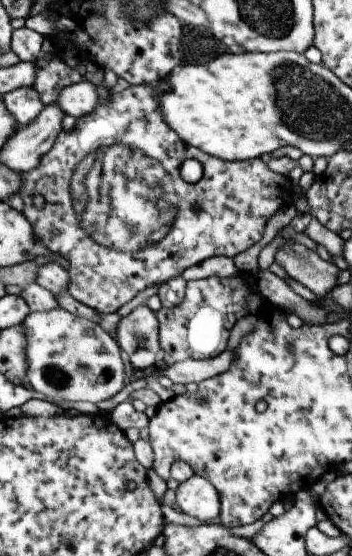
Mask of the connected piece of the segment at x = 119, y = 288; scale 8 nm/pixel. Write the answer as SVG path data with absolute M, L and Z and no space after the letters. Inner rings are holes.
M155 84L132 85L119 94L109 93L108 98L99 98L92 113L76 119L76 125L72 131L64 130L54 142L52 149L42 156L37 168L22 172L21 188L18 192L23 201L21 211L32 226L36 241L43 245L50 253L59 254L68 261L70 295L81 304L88 306L97 312L104 314L116 313L118 309L130 302L139 293L148 287L162 285L172 278L181 276L192 266L205 262L208 258L226 256L234 259L238 254L258 244L263 237L268 220L281 209L294 202L294 185L286 175L274 173L261 158L254 158L248 161L233 161L228 163L220 158L202 153L195 147L187 146L174 133L161 118L157 98L159 95L155 90ZM187 159L197 160L204 169L204 175L196 184L184 182L180 176L180 169ZM32 194L42 194L46 205L39 206L39 210L32 208Z

